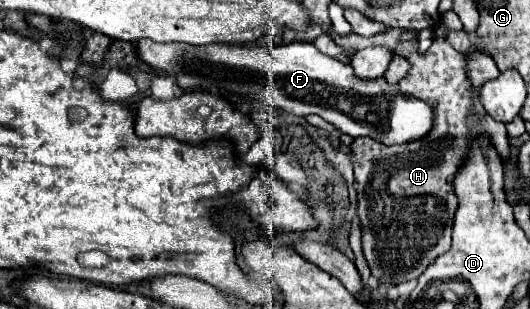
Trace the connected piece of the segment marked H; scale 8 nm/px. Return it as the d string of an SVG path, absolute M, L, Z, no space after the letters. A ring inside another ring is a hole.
M436 27L436 39L426 53L418 51L414 31L402 33L396 55L408 59L410 69L400 79L400 91L428 101L436 109L436 127L414 145L386 147L370 137L354 139L354 175L358 181L358 217L362 221L362 247L372 275L382 283L402 283L418 279L424 269L450 249L452 217L456 195L452 193L452 173L464 157L464 137L468 137L470 85L466 77L466 55L458 53L444 39L448 27Z

